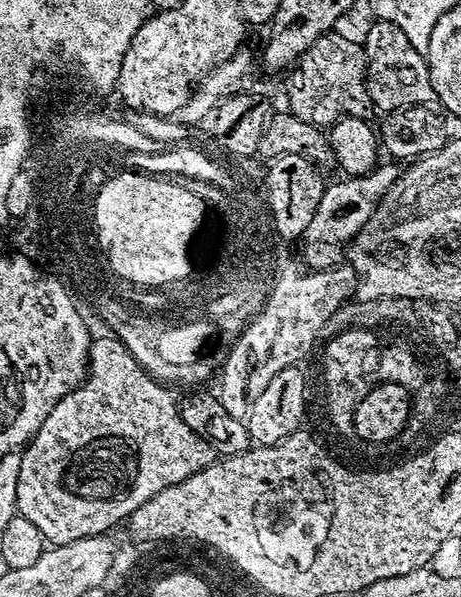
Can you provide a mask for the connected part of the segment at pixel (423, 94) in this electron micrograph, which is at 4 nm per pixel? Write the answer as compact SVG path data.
M387 20L374 21L363 46L366 53L367 93L378 112L391 111L398 105L429 105L434 102L429 60L407 41L406 34L399 26Z

